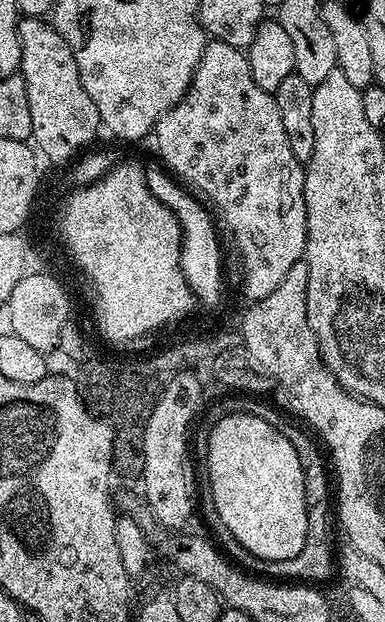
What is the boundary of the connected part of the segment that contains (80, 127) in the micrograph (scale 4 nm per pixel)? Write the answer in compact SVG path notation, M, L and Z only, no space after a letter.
M30 16L21 19L18 24L20 34L20 67L19 75L24 78L26 94L30 102L30 122L32 123L31 139L36 140L35 147L48 160L53 160L56 164L67 165L75 161L89 147L88 143L102 132L100 115L90 102L90 94L86 94L86 86L82 86L82 78L78 74L78 66L74 62L74 54L70 46L58 34L58 30L47 19Z

